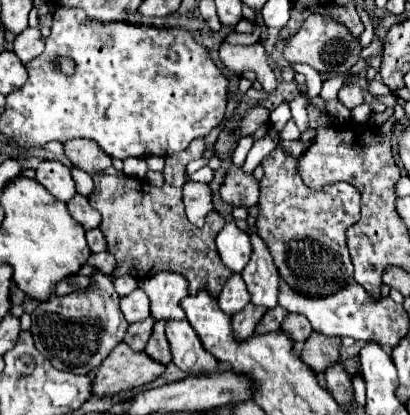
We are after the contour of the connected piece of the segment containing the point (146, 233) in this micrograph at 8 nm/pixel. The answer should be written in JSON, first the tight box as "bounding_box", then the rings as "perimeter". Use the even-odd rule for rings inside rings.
{"bounding_box":[64,138,234,296],"perimeter":[[[74,138],[64,142],[66,158],[88,172],[94,180],[94,190],[88,196],[92,208],[102,214],[100,230],[106,238],[106,250],[116,258],[116,268],[112,278],[118,276],[134,276],[148,278],[156,272],[176,272],[188,280],[188,292],[196,294],[200,288],[206,288],[212,296],[218,296],[226,280],[234,274],[226,268],[216,252],[214,238],[218,230],[226,224],[226,220],[216,212],[208,212],[206,224],[202,228],[194,228],[186,218],[186,210],[182,204],[182,186],[186,178],[186,164],[190,160],[198,160],[204,152],[204,138],[194,138],[194,142],[180,154],[167,156],[164,166],[164,186],[156,188],[146,178],[138,180],[126,174],[100,174],[102,166],[102,148],[94,144],[94,140]]]}

